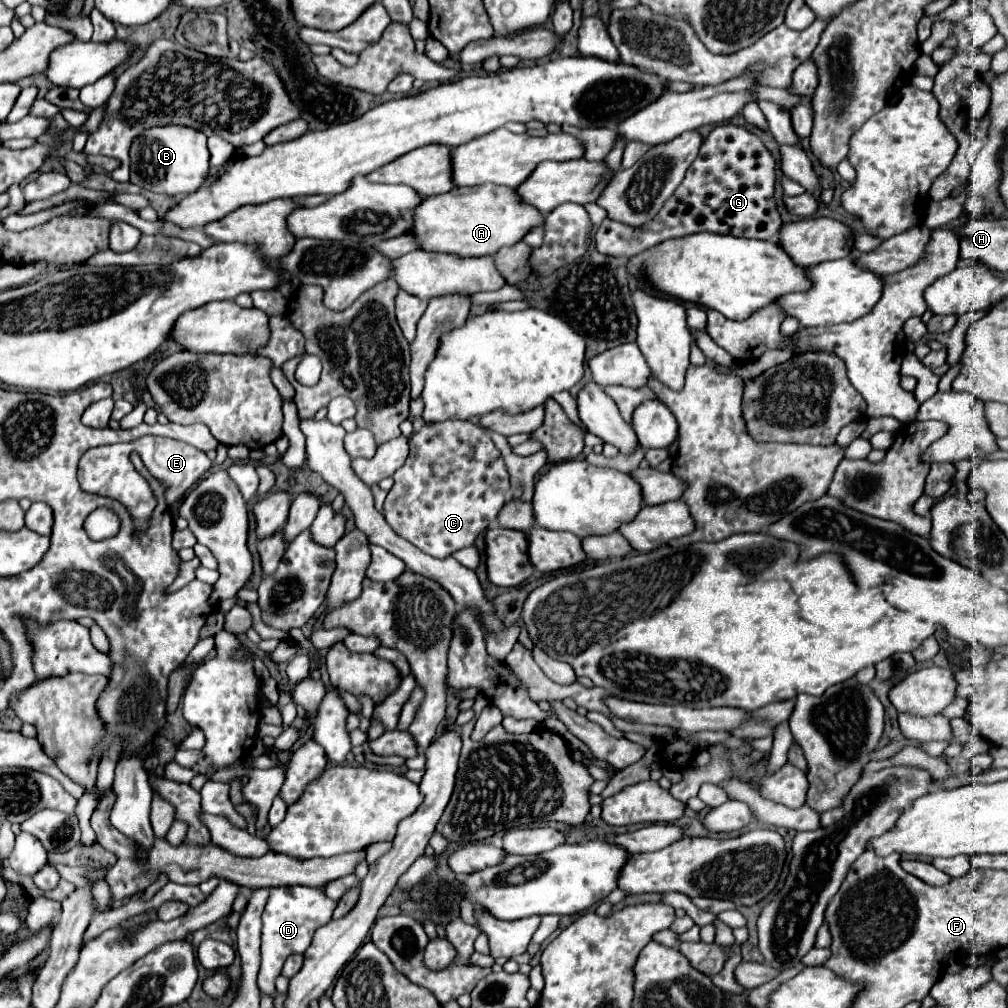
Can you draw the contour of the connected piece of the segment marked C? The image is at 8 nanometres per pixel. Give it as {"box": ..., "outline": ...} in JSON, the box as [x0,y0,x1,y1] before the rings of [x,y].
{"box":[384,421,510,559],"outline":[[[442,421],[440,425],[424,425],[410,437],[410,455],[392,477],[394,487],[384,503],[386,523],[402,539],[440,559],[450,557],[458,549],[474,545],[476,537],[494,523],[502,505],[508,501],[510,491],[510,475],[500,451],[484,429],[468,421]]]}

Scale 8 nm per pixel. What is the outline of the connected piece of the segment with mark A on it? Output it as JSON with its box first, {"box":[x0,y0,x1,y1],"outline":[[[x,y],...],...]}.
{"box":[412,183,544,257],"outline":[[[494,183],[454,187],[448,193],[428,197],[416,207],[414,219],[416,225],[412,233],[418,237],[424,251],[456,253],[460,257],[494,255],[498,249],[522,241],[530,229],[544,225],[544,215],[536,207],[524,203],[516,189]]]}

